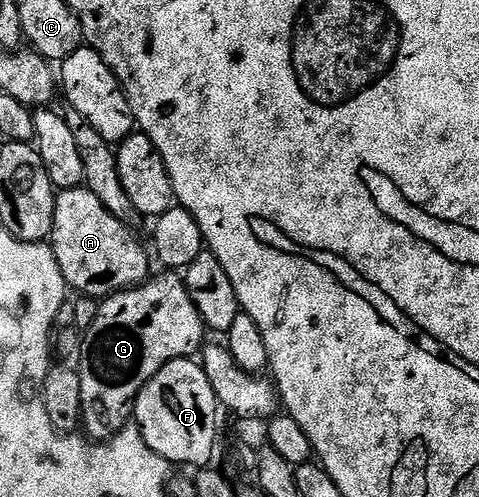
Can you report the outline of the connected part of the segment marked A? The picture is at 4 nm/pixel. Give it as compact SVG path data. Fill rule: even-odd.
M86 187L60 189L55 194L55 214L53 215L53 231L49 244L57 259L57 267L61 267L61 275L67 280L76 294L96 299L106 299L113 293L122 293L125 289L134 289L148 280L152 272L151 261L147 258L149 249L135 238L136 230L120 219L114 218L106 210L100 199Z

